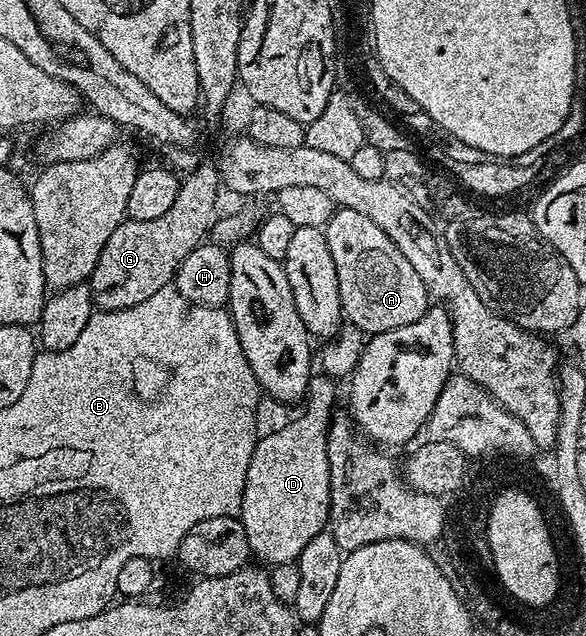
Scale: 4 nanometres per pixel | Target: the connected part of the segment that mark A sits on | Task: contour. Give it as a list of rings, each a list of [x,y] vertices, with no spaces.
[[[336,208],[323,232],[334,258],[343,317],[357,330],[368,336],[390,332],[390,328],[414,324],[427,312],[430,295],[426,284],[422,284],[422,276],[414,272],[410,260],[398,252],[398,244],[374,220],[353,210]]]

